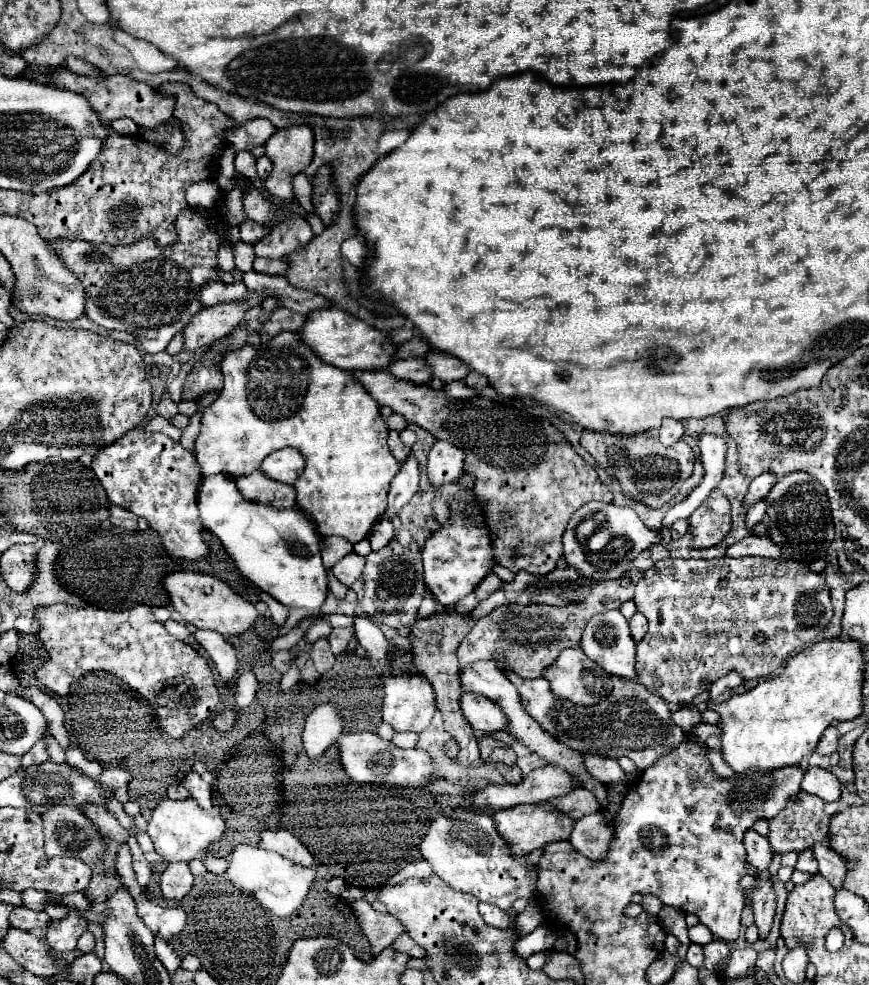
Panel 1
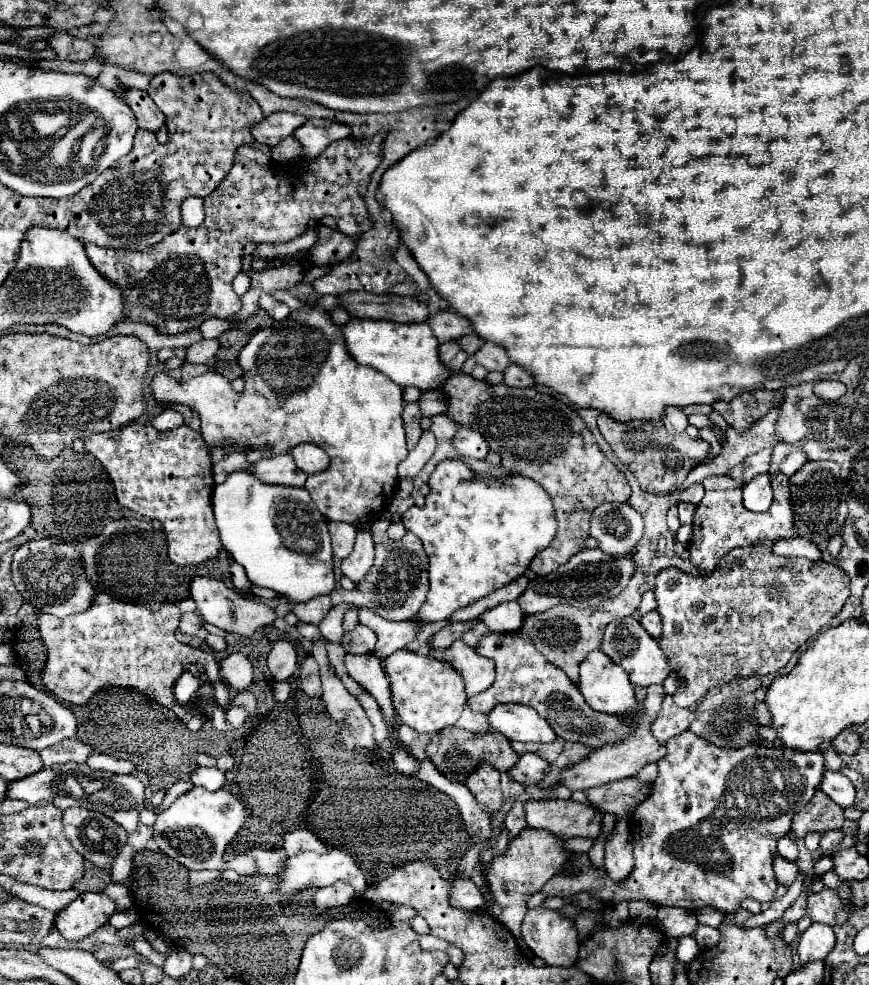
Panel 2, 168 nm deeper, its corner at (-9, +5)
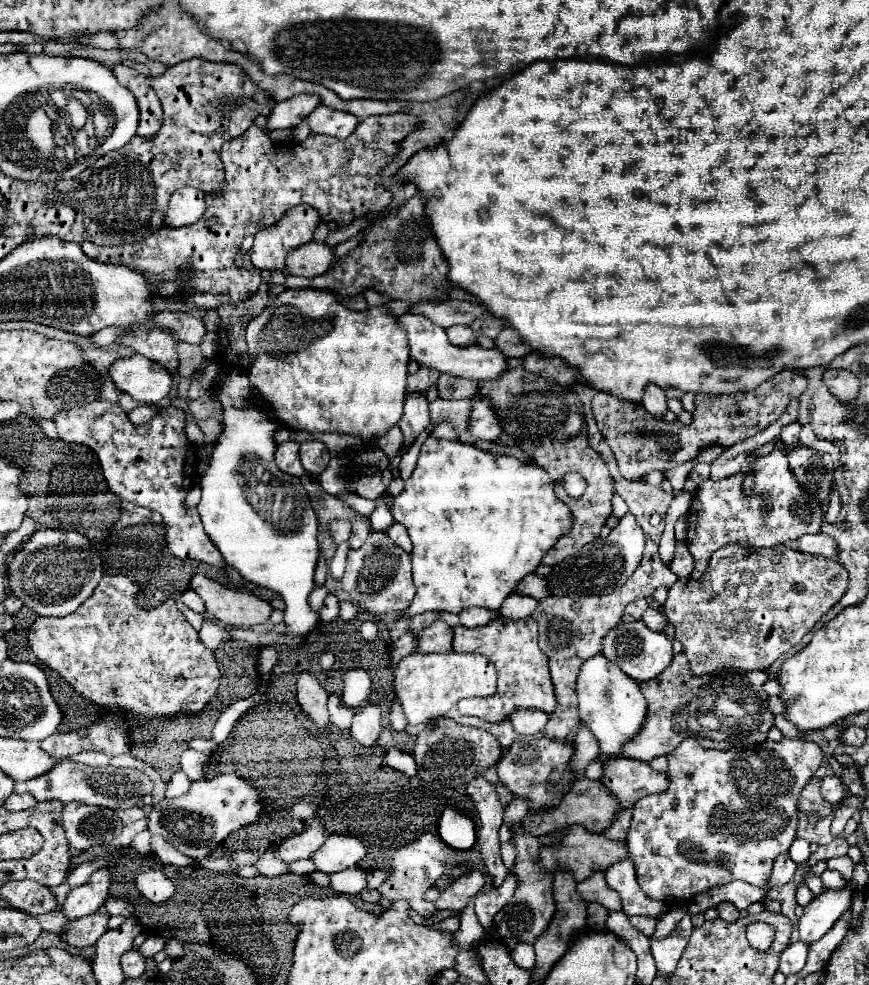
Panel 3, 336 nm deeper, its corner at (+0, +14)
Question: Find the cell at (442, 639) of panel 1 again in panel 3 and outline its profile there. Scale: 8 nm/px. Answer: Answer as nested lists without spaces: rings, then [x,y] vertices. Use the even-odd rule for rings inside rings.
[[[482,776],[470,780],[470,784],[466,786],[466,794],[470,796],[470,800],[478,810],[478,818],[480,818],[478,842],[480,842],[484,866],[492,876],[494,886],[500,886],[508,874],[508,868],[504,866],[500,856],[500,840],[498,840],[498,828],[502,824],[504,806],[498,800],[496,786]]]

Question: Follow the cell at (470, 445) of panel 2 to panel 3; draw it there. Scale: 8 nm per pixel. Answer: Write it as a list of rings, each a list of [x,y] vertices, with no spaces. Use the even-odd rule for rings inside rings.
[[[472,398],[472,410],[470,410],[470,422],[468,432],[478,440],[496,440],[502,432],[500,420],[494,416],[494,410],[486,400]]]

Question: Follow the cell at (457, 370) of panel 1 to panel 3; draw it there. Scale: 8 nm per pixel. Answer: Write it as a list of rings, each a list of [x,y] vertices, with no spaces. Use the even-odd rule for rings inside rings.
[[[504,328],[496,336],[494,348],[498,348],[506,358],[522,358],[522,356],[526,356],[530,352],[530,348],[526,344],[522,344],[520,336],[510,328]]]

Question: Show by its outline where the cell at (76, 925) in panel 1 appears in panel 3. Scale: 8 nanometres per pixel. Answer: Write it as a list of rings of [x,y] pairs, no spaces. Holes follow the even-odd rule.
[[[96,870],[86,884],[72,888],[68,892],[66,902],[60,908],[62,914],[68,920],[78,920],[82,916],[94,914],[104,904],[104,900],[108,898],[108,888],[110,888],[108,870]]]

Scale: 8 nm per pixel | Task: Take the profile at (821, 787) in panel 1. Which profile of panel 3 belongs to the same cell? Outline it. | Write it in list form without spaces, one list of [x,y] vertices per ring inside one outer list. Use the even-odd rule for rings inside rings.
[[[824,776],[820,780],[822,784],[822,796],[828,800],[828,802],[842,802],[842,798],[846,796],[846,790],[844,790],[844,784],[838,776]]]

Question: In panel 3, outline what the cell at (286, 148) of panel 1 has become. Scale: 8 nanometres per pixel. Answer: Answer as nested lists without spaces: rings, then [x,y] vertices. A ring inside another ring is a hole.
[[[326,106],[314,108],[310,116],[306,116],[306,122],[312,130],[312,134],[324,134],[324,136],[334,136],[334,138],[346,138],[354,132],[358,126],[358,120],[352,114],[330,110]]]

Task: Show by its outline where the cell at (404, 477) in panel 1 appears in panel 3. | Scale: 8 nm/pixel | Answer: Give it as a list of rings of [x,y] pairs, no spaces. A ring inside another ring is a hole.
[[[408,394],[406,404],[404,404],[404,418],[398,422],[398,426],[402,428],[402,434],[404,434],[404,442],[402,442],[400,450],[398,450],[398,456],[408,452],[410,444],[426,430],[428,424],[430,424],[430,418],[428,418],[428,402],[426,402],[426,398],[422,394]]]

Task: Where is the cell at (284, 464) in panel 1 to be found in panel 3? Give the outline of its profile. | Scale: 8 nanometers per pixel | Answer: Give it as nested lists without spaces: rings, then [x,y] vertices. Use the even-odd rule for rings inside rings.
[[[310,440],[310,442],[300,444],[300,460],[302,460],[302,466],[306,468],[306,472],[320,474],[330,462],[330,452],[324,442]]]

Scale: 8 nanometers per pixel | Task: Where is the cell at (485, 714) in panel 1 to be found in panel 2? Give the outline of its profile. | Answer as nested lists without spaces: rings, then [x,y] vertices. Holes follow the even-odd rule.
[[[497,705],[487,719],[491,729],[505,735],[509,741],[551,743],[557,739],[547,721],[525,705]]]

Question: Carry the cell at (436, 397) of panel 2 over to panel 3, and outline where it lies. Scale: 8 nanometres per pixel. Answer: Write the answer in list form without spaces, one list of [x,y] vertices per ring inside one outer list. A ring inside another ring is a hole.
[[[442,374],[438,378],[438,398],[444,400],[458,400],[458,398],[474,398],[478,390],[478,380],[456,378],[450,374]]]

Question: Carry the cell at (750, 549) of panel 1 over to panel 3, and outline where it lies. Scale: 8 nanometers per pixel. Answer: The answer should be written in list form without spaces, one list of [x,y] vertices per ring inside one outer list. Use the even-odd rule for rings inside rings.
[[[806,534],[806,536],[800,536],[796,544],[798,544],[798,550],[824,556],[824,558],[834,558],[838,554],[838,544],[830,540],[828,534]]]

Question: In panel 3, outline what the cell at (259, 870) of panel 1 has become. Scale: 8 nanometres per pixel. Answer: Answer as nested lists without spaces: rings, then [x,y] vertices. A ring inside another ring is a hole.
[[[332,834],[326,838],[322,848],[310,856],[310,860],[316,864],[316,870],[334,874],[342,872],[350,866],[356,866],[356,862],[366,854],[364,844],[354,836],[340,836]]]

